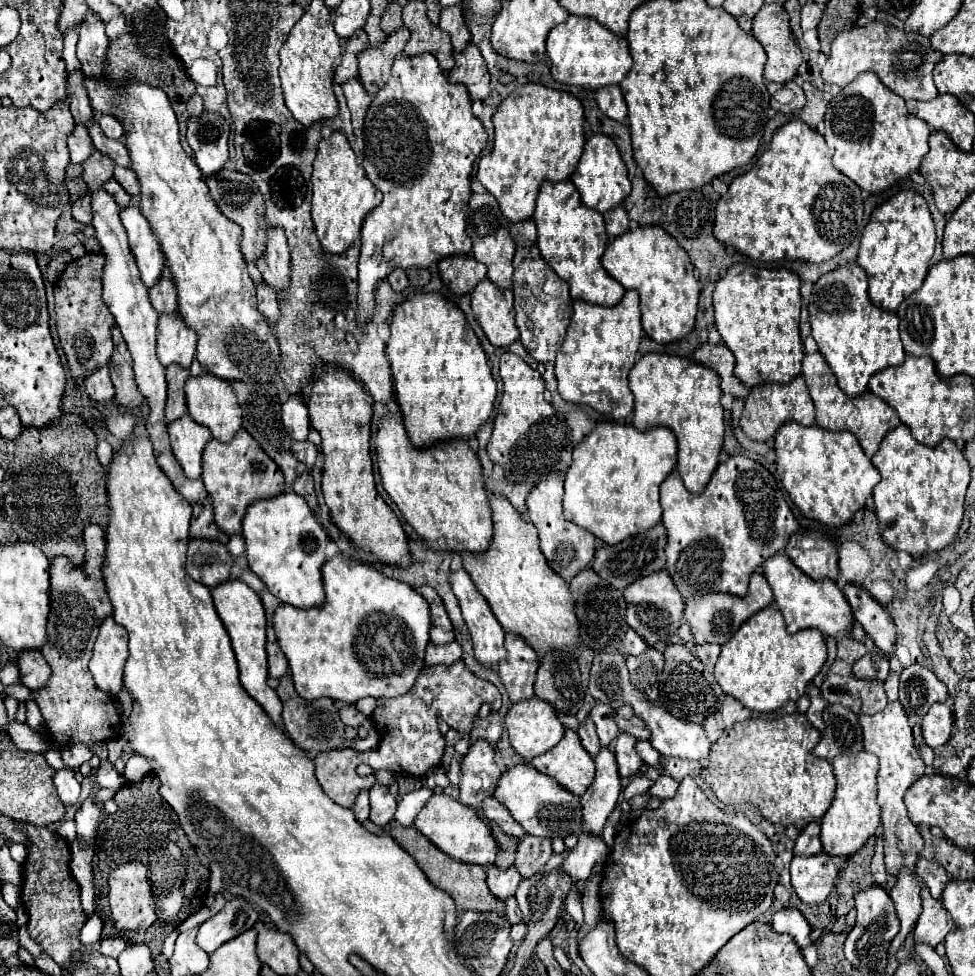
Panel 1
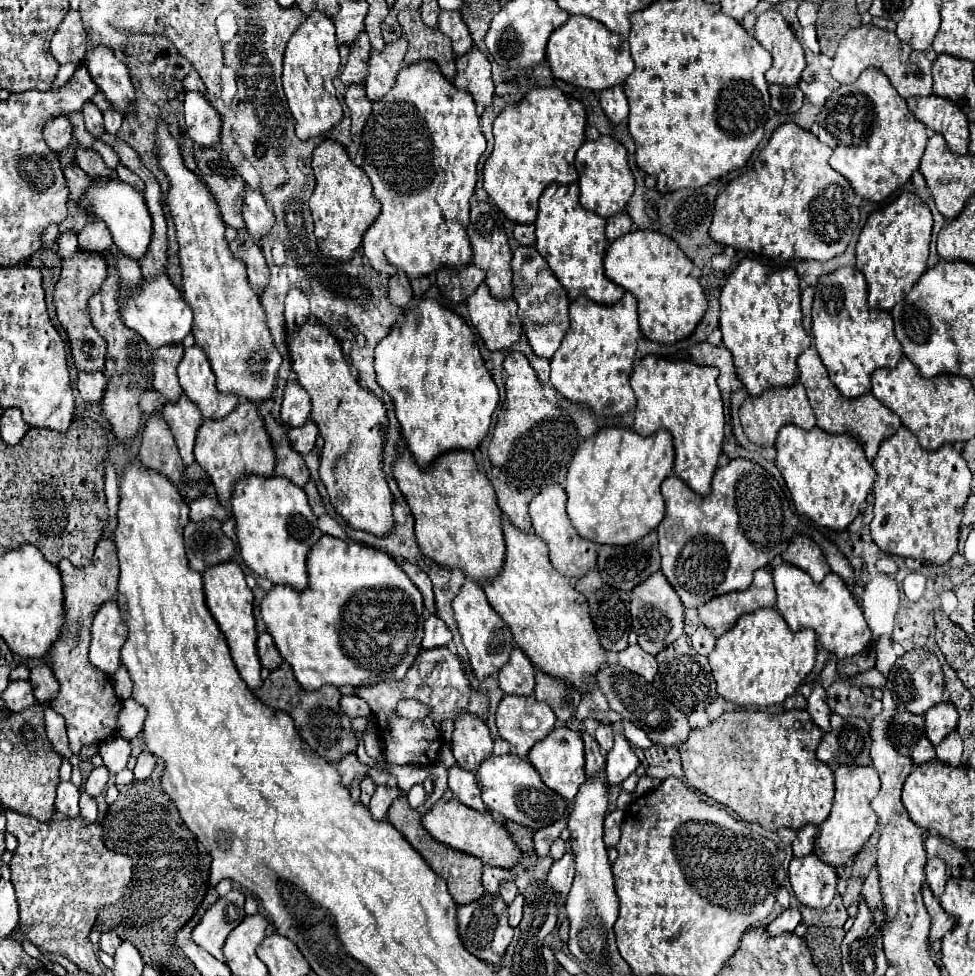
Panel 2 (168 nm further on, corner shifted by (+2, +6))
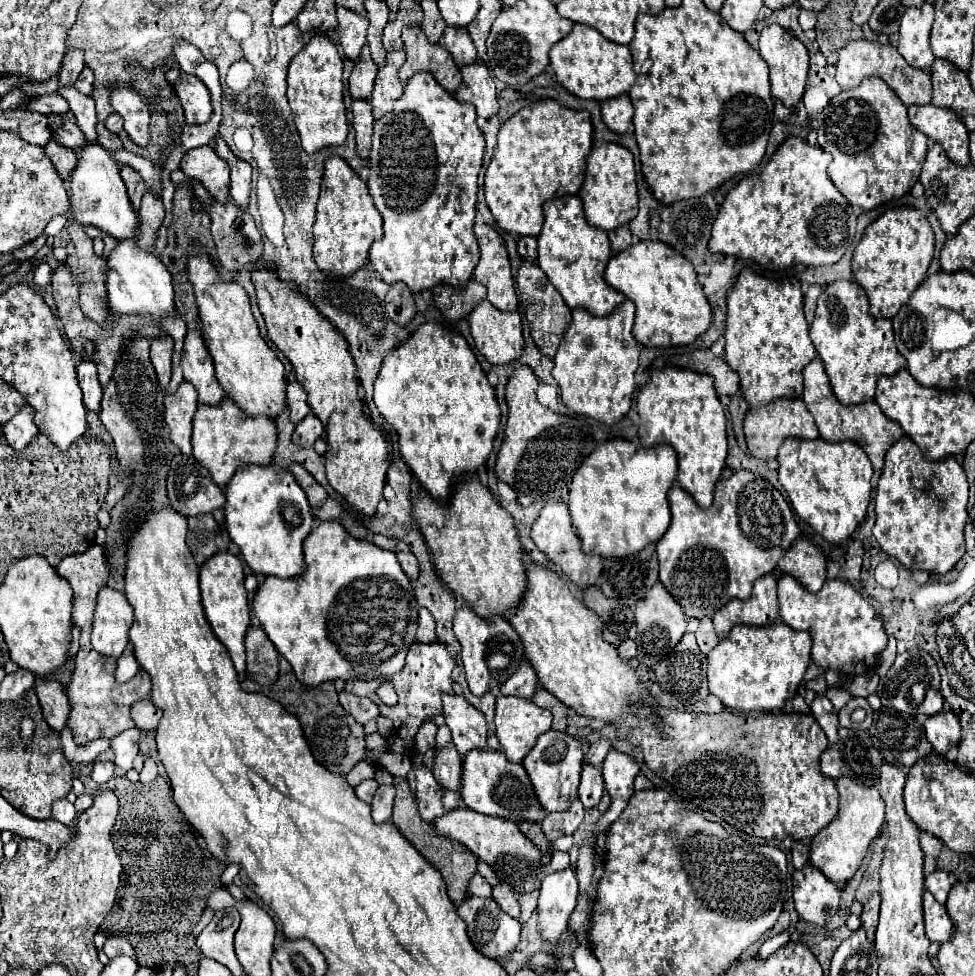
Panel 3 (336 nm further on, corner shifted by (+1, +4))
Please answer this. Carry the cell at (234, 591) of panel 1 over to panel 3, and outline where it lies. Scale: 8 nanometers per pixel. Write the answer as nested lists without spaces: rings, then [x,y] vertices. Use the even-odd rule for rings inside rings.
[[[219,551],[217,555],[209,557],[201,565],[199,585],[201,585],[201,603],[207,615],[207,621],[211,623],[213,633],[217,639],[227,647],[237,673],[245,673],[245,645],[243,637],[249,629],[249,605],[247,605],[247,591],[243,587],[243,565],[239,557],[235,557],[229,551]]]

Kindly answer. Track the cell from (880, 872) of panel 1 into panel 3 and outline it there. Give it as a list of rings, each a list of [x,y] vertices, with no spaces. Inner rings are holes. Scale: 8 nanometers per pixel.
[[[875,893],[867,903],[865,909],[861,913],[861,927],[865,927],[867,939],[873,941],[875,937],[875,929],[877,929],[877,919],[879,919],[879,895]]]

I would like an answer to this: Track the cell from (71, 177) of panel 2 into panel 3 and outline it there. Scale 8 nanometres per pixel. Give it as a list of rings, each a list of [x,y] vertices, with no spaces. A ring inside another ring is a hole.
[[[49,139],[49,143],[43,147],[43,151],[53,161],[61,179],[67,179],[73,173],[73,167],[77,165],[77,155],[75,155],[73,149],[59,145],[55,139]]]

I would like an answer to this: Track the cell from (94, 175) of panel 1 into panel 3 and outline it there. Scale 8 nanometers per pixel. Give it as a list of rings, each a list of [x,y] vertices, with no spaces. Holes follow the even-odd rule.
[[[49,93],[49,95],[37,95],[29,101],[27,107],[23,107],[25,111],[35,111],[35,113],[43,113],[43,115],[49,115],[49,113],[65,113],[69,111],[69,105],[67,101],[57,95],[57,93]]]

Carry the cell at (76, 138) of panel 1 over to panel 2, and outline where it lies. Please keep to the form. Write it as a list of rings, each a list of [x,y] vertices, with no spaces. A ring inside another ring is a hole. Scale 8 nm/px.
[[[58,117],[58,119],[52,119],[46,129],[44,129],[44,137],[48,139],[48,145],[54,149],[54,151],[62,151],[66,149],[72,139],[74,139],[74,133],[72,133],[72,123],[68,117]]]

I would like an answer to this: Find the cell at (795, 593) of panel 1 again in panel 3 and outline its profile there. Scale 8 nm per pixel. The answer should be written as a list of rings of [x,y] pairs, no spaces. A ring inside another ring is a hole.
[[[783,575],[779,579],[779,609],[785,625],[811,633],[811,659],[825,671],[833,669],[863,675],[877,665],[877,659],[887,645],[887,633],[873,603],[847,581],[827,579],[819,593],[809,593],[793,577]]]

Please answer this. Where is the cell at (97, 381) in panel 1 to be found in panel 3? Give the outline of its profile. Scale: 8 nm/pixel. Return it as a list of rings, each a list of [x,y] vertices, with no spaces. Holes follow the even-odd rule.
[[[81,361],[77,365],[77,379],[83,389],[83,403],[89,411],[99,413],[101,411],[101,395],[103,387],[97,379],[97,367],[93,361]]]

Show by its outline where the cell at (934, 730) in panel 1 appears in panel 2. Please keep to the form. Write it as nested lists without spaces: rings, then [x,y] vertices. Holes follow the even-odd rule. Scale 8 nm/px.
[[[942,701],[926,711],[926,735],[932,745],[938,745],[954,727],[958,721],[958,713],[952,703]]]

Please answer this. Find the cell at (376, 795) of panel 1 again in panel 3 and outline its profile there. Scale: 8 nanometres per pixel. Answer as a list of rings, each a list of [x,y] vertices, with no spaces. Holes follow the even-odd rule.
[[[379,785],[379,789],[375,791],[375,797],[373,797],[373,803],[371,803],[371,815],[373,815],[375,823],[391,821],[393,799],[395,799],[395,787],[393,785]]]

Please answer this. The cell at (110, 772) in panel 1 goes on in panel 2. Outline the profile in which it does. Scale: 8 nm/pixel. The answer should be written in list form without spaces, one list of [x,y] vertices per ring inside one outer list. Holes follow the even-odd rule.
[[[114,735],[108,741],[102,741],[98,745],[98,753],[104,759],[104,767],[110,773],[118,773],[128,763],[128,757],[130,757],[130,741],[122,739],[120,735]]]

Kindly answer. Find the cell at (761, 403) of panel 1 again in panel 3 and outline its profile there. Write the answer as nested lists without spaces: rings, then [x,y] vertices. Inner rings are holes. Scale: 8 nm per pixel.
[[[777,399],[759,409],[749,409],[745,417],[745,439],[747,439],[747,449],[755,459],[761,459],[761,461],[775,459],[777,449],[789,437],[795,437],[795,439],[817,439],[819,437],[813,415],[807,411],[801,399]]]

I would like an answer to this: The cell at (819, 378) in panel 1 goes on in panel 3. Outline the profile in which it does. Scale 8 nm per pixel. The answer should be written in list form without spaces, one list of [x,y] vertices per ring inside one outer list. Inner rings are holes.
[[[815,357],[805,369],[803,369],[803,377],[805,377],[805,391],[803,391],[803,401],[809,409],[809,413],[815,417],[815,423],[819,427],[819,435],[821,439],[829,441],[829,443],[839,443],[839,441],[853,441],[859,447],[865,449],[865,453],[869,455],[873,469],[875,469],[875,477],[873,483],[877,485],[881,471],[883,471],[883,459],[887,449],[897,443],[903,437],[903,431],[899,427],[899,423],[893,423],[889,417],[885,417],[885,413],[877,407],[875,401],[869,403],[861,403],[861,405],[841,405],[837,401],[837,397],[831,391],[823,361],[819,357]]]

